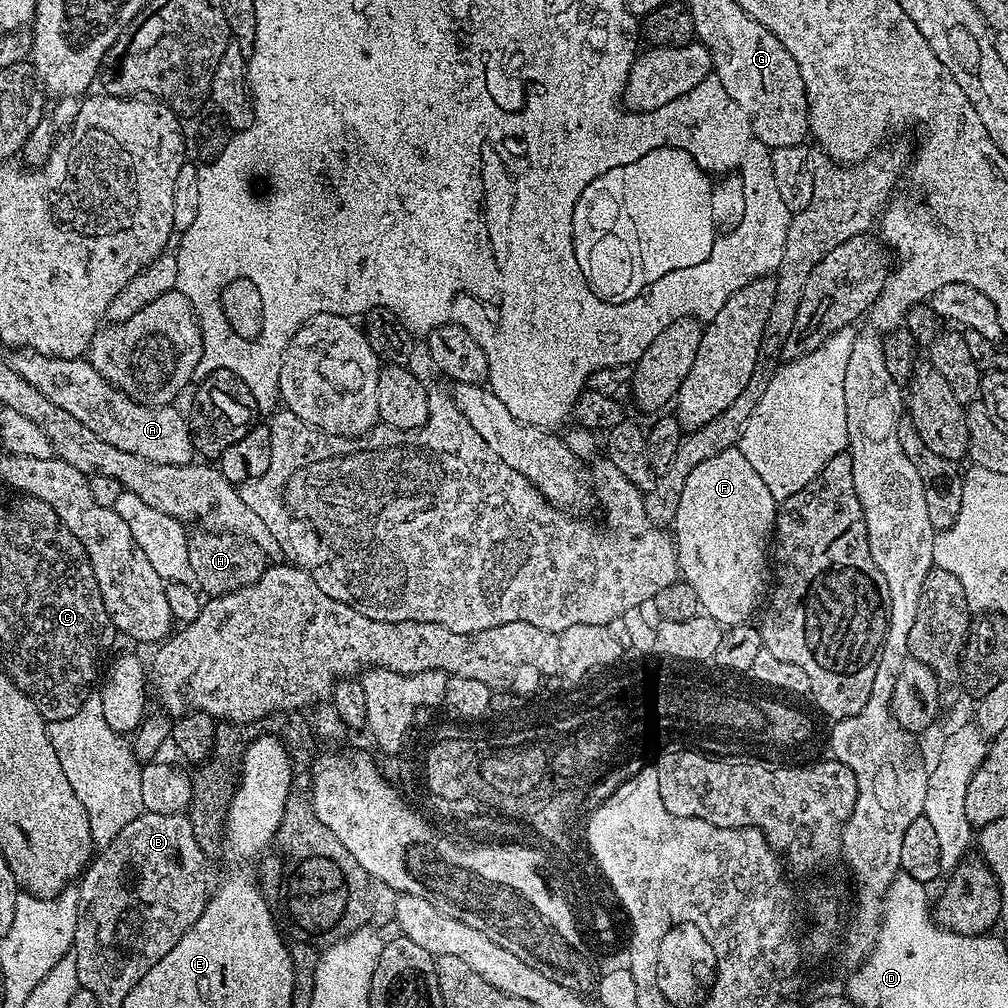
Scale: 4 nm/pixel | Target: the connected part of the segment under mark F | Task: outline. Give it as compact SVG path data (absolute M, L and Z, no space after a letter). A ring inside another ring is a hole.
M739 447L722 450L706 462L694 466L686 486L682 486L682 498L678 498L678 510L674 521L676 557L683 579L698 594L701 609L715 618L721 626L743 624L753 619L760 595L764 592L764 575L770 566L770 545L776 531L778 501L766 490L766 482L758 478L754 466L746 462Z

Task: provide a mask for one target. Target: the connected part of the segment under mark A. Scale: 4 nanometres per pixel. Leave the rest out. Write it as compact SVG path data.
M21 348L13 351L10 356L12 369L22 377L30 386L42 390L54 406L62 406L66 414L74 414L82 426L94 430L102 442L110 442L110 446L118 446L118 450L126 450L126 454L138 454L147 460L162 462L163 464L187 464L193 459L194 445L192 443L192 433L187 419L180 417L180 412L172 404L153 404L151 402L141 402L133 400L131 396L121 392L115 384L110 383L87 358L69 358L67 356L43 356L37 352L32 352L28 348Z

